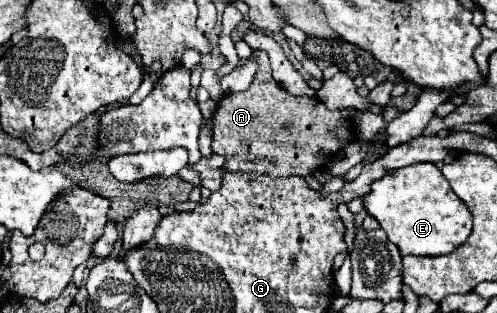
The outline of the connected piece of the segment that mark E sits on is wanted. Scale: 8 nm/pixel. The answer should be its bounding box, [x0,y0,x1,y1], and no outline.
[363,163,473,255]

